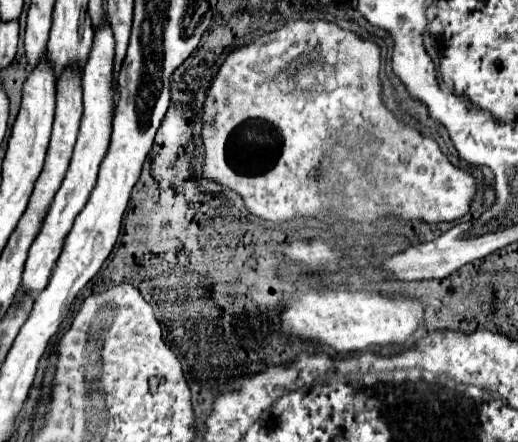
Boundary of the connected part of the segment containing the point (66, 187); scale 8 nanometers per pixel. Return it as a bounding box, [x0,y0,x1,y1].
[22,23,116,295]

